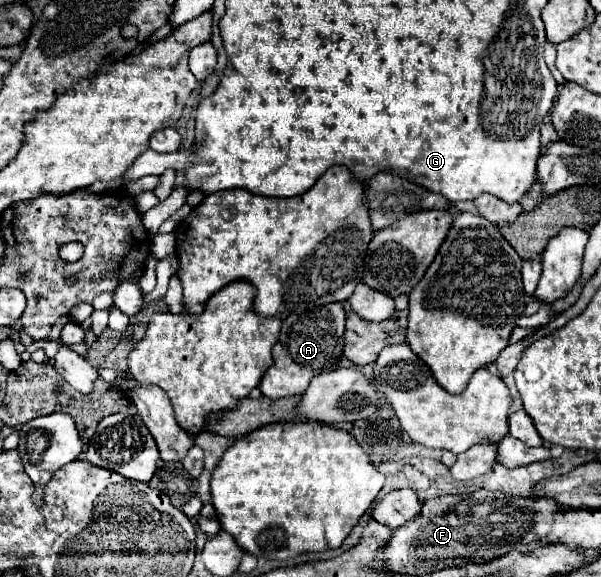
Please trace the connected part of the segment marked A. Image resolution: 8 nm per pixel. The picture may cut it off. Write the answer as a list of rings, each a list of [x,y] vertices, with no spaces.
[[[329,303],[307,313],[291,313],[281,327],[279,341],[273,347],[273,365],[265,371],[259,389],[269,399],[303,395],[311,377],[337,369],[343,359],[343,331],[345,331],[343,303]]]

